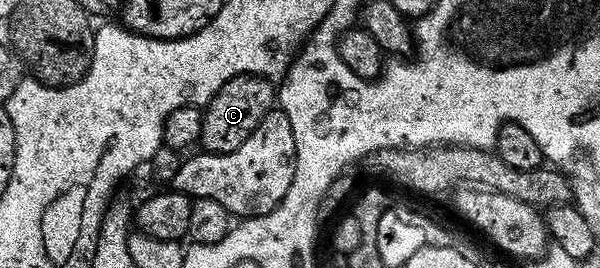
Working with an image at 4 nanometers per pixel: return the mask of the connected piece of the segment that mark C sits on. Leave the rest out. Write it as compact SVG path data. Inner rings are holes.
M238 74L231 77L206 103L200 145L206 153L233 152L256 130L257 124L271 112L277 98L274 83L263 75Z

